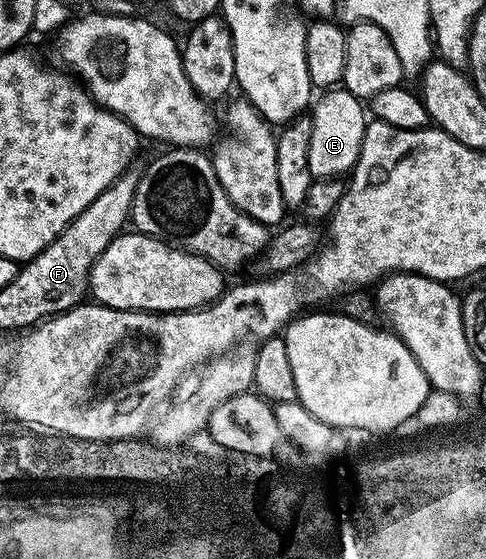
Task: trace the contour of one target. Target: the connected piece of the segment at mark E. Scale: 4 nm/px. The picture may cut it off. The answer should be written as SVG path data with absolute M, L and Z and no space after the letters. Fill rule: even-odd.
M343 87L324 90L311 105L311 139L307 163L314 179L341 179L352 170L363 147L367 109L362 98ZM366 113L366 117L365 117Z

